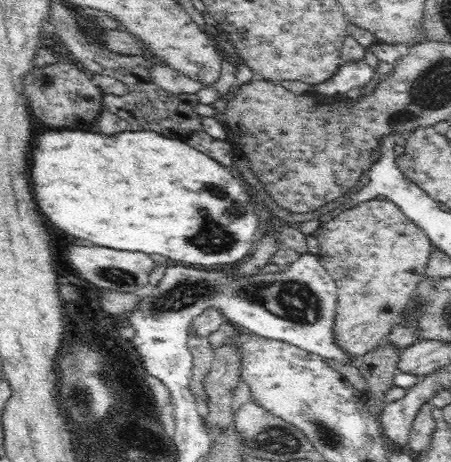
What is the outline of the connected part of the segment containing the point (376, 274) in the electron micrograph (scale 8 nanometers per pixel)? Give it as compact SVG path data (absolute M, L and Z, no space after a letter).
M388 200L362 202L361 205L354 206L336 219L322 222L315 236L320 244L318 256L321 267L324 267L328 275L336 280L335 341L352 357L350 363L355 365L362 357L377 351L381 343L386 341L395 320L407 306L411 293L425 276L432 245L422 229L406 218L404 213Z

